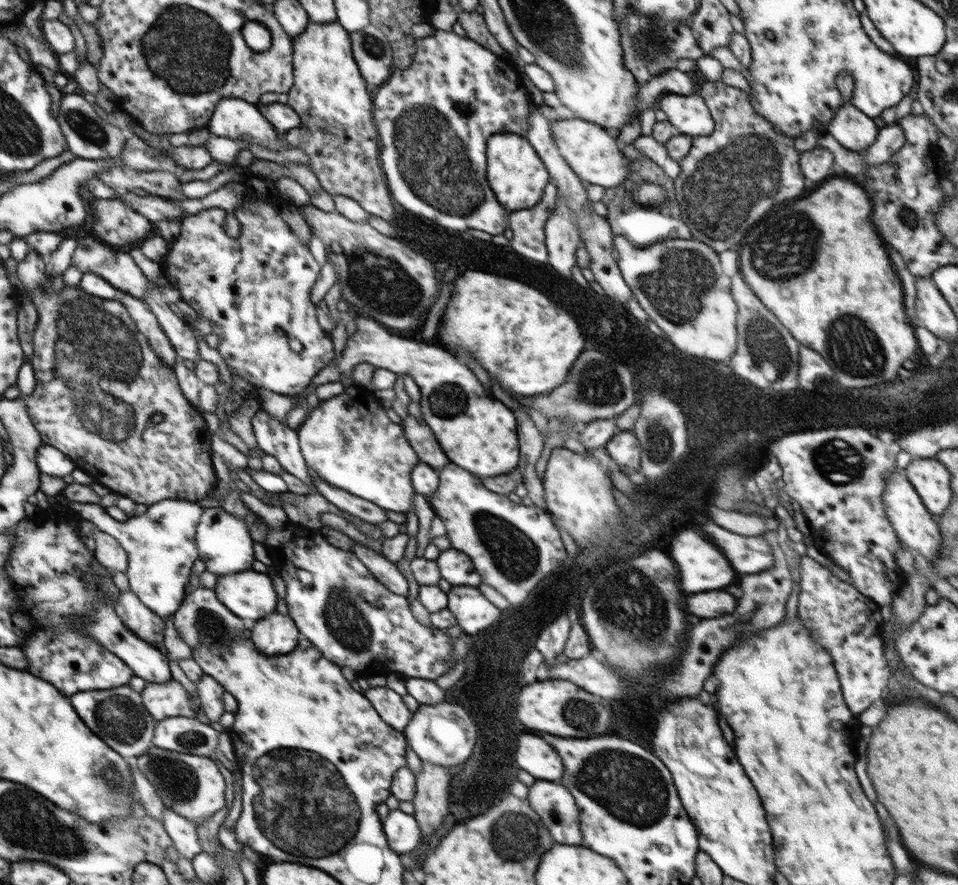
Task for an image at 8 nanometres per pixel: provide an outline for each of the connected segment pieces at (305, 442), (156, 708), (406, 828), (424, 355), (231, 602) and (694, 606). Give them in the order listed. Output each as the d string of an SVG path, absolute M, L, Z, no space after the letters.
M346 390L330 399L320 400L297 433L307 467L328 485L373 502L387 512L406 514L413 507L415 490L411 472L421 460L407 441L403 428L387 417L387 410L382 406L372 408L364 404L357 392Z
M173 678L164 684L148 683L142 696L144 706L156 722L174 716L196 718L201 711L186 689Z
M400 810L390 811L382 822L388 844L399 855L410 852L420 842L420 825L412 815Z
M357 313L353 318L355 319L356 333L348 338L342 355L340 357L335 356L332 360L338 364L341 377L346 374L350 374L352 377L354 368L361 363L367 363L376 369L386 369L397 375L410 375L419 386L421 392L419 404L423 415L422 419L430 427L437 441L440 442L442 450L454 464L468 470L480 480L498 478L512 472L518 466L520 452L518 452L518 434L516 434L518 422L516 422L516 416L502 402L498 402L498 400L484 394L476 374L466 364L460 364L452 354L448 354L445 348L435 342L404 340L404 338L394 336L386 331L384 325L377 320L363 317Z
M244 570L218 578L214 592L238 618L251 624L276 611L277 594L267 573Z
M720 590L690 594L686 598L686 610L702 618L718 618L730 614L736 610L736 606L738 600L732 598L728 592L720 592Z

